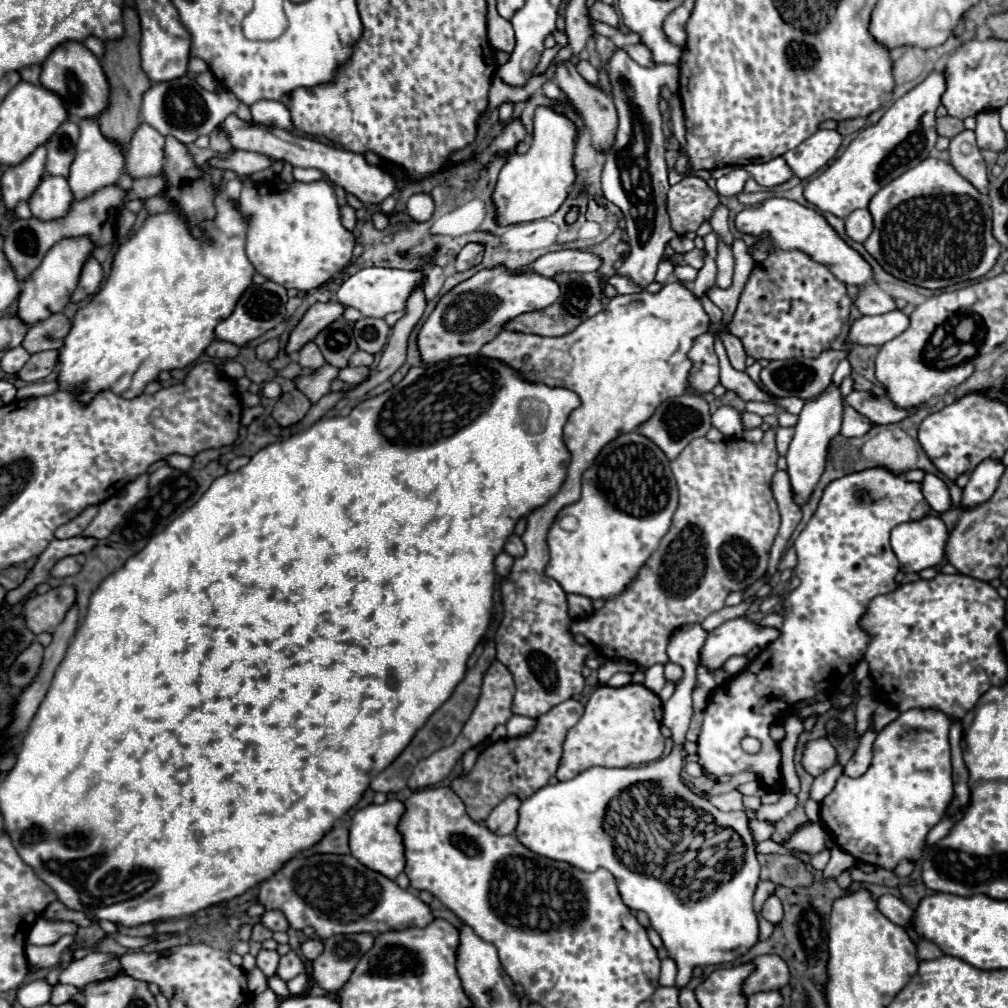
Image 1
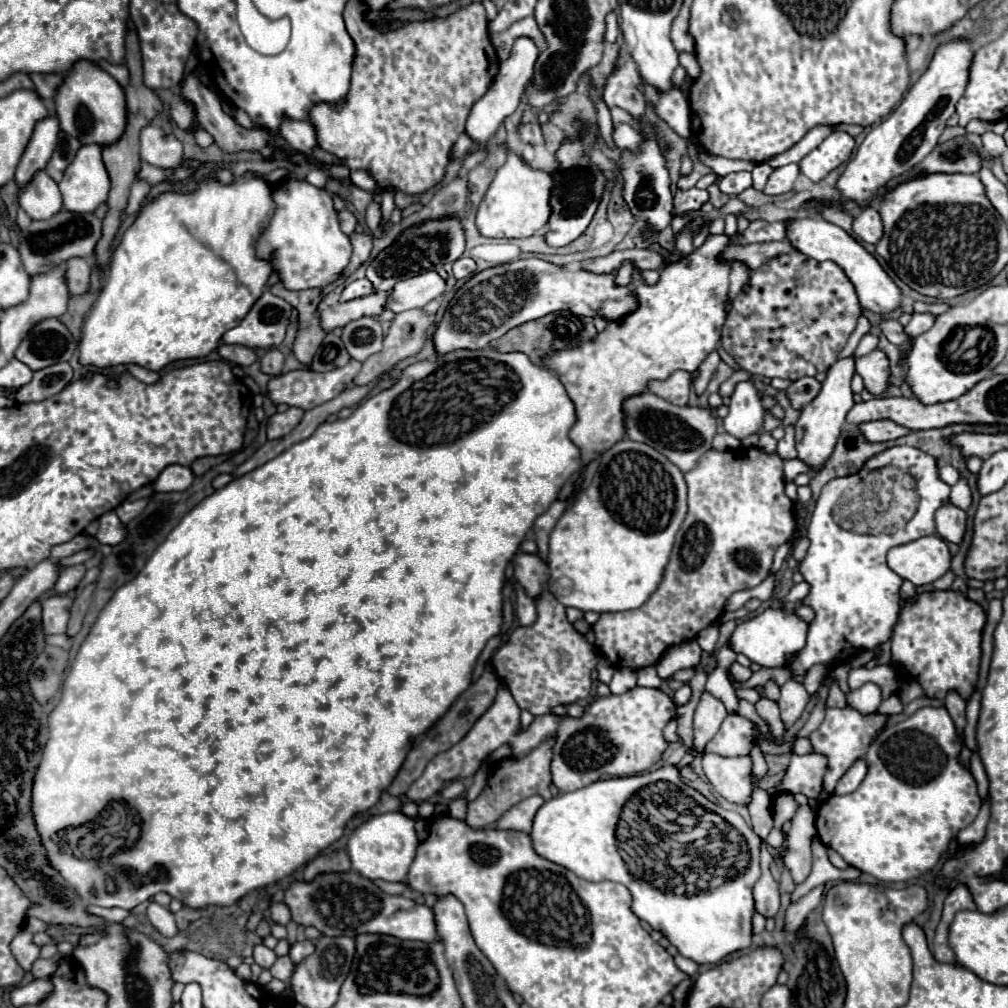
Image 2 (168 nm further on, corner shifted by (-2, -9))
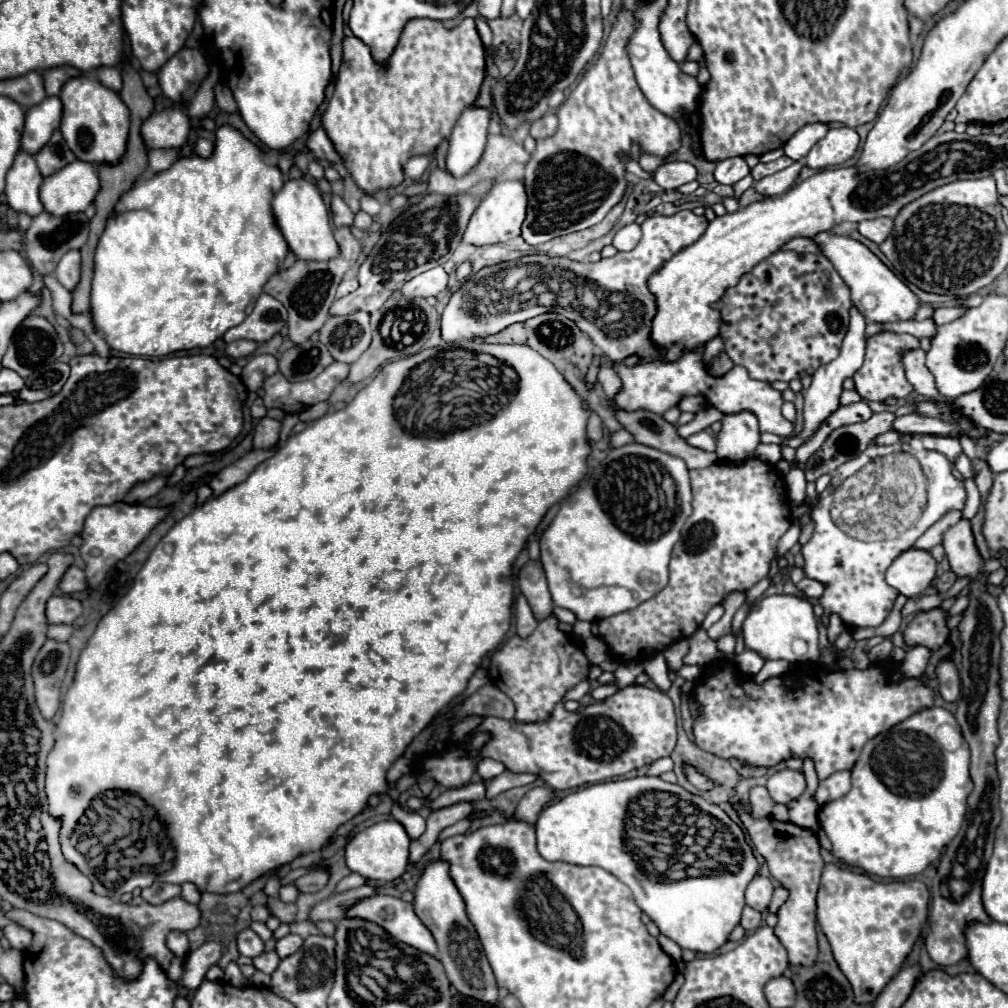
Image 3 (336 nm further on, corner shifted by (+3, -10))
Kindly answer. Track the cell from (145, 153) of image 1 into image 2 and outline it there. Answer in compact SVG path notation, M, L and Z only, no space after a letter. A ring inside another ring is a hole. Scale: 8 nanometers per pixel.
M147 125L141 131L139 155L141 155L141 161L153 167L173 169L183 161L183 147L173 135L165 135L161 127Z

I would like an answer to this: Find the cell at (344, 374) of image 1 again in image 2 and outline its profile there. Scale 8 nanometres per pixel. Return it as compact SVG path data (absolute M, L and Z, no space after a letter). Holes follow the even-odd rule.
M421 309L405 311L395 315L389 333L385 335L381 353L369 357L363 363L363 369L355 377L355 385L371 383L379 373L385 373L389 367L399 363L405 357L411 357L421 351L429 325L433 323L431 315L425 315Z

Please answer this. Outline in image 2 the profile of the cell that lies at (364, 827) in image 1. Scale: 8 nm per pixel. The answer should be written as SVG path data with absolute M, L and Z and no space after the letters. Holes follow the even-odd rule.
M423 802L419 805L418 817L407 817L403 813L383 813L361 823L347 841L347 851L353 863L353 869L367 879L383 881L405 881L411 861L415 859L415 849L419 845L415 823L417 819L428 819L433 815L435 805Z

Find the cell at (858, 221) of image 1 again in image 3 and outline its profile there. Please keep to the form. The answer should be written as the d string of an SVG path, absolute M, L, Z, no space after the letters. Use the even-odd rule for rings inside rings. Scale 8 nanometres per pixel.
M874 218L874 220L864 220L858 224L858 232L876 244L882 244L892 230L894 230L892 218Z

